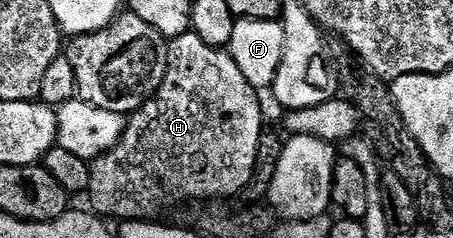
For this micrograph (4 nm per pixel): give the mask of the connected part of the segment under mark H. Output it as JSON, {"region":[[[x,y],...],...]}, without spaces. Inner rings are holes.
{"region":[[[191,32],[171,39],[168,42],[168,71],[162,80],[162,84],[157,88],[155,95],[149,98],[139,110],[132,111],[124,127],[123,136],[107,152],[100,155],[99,158],[91,163],[90,184],[86,191],[86,198],[92,201],[93,207],[91,206],[91,209],[105,219],[152,220],[157,217],[155,214],[160,214],[163,210],[168,210],[171,206],[178,205],[179,202],[192,202],[191,204],[196,204],[201,200],[228,200],[233,197],[231,194],[236,194],[239,190],[240,193],[247,191],[250,180],[254,176],[260,135],[266,129],[264,110],[260,107],[260,98],[261,95],[248,83],[246,76],[242,76],[238,64],[234,64],[234,60],[227,49],[206,44],[206,40],[202,40]]]}

